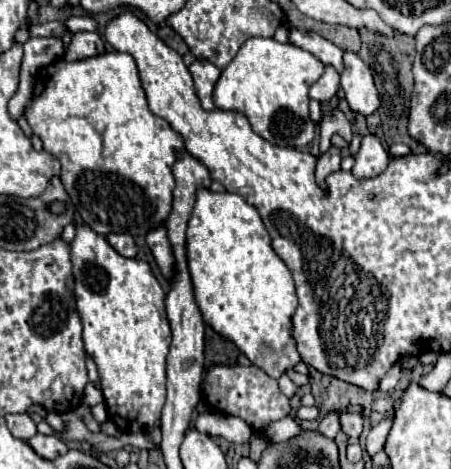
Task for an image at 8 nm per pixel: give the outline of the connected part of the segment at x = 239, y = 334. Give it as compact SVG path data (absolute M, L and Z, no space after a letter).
M200 187L186 229L186 263L192 279L194 299L202 311L204 323L232 341L250 359L250 363L274 379L280 379L286 369L300 363L300 353L296 351L292 337L292 315L294 307L298 305L294 279L288 267L270 247L268 231L254 207L250 207L240 195L212 193L210 189Z

